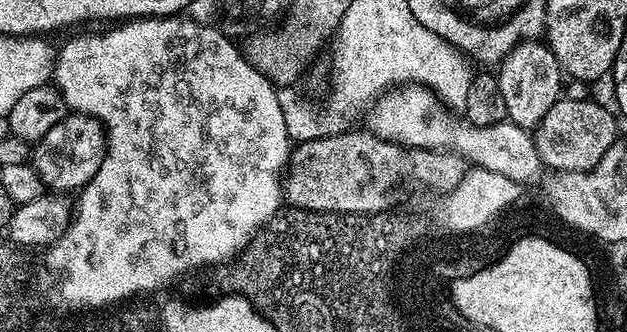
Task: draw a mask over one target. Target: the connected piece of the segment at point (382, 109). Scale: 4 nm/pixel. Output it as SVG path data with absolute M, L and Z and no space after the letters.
M408 83L383 92L368 109L365 126L377 137L394 140L408 149L453 152L470 165L500 173L522 186L537 183L545 174L538 148L528 129L508 120L493 126L475 126L449 111L431 89L420 84Z

